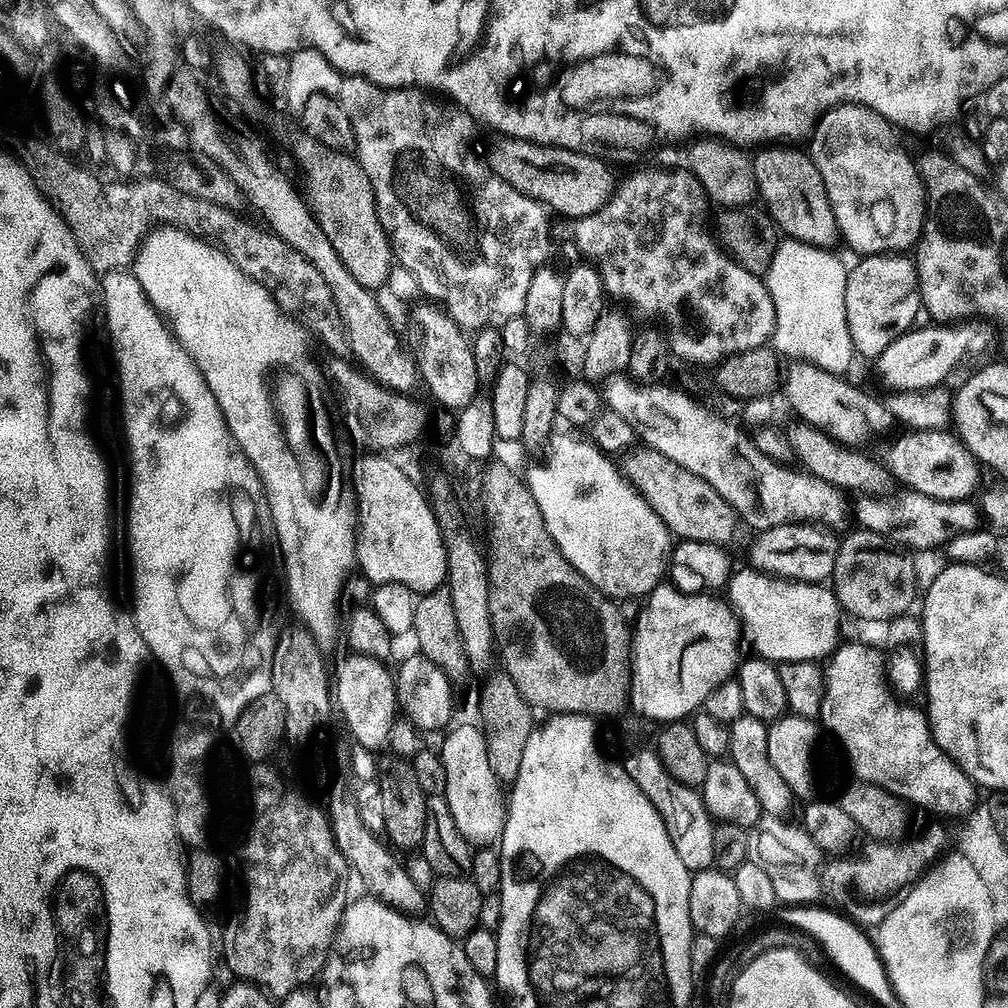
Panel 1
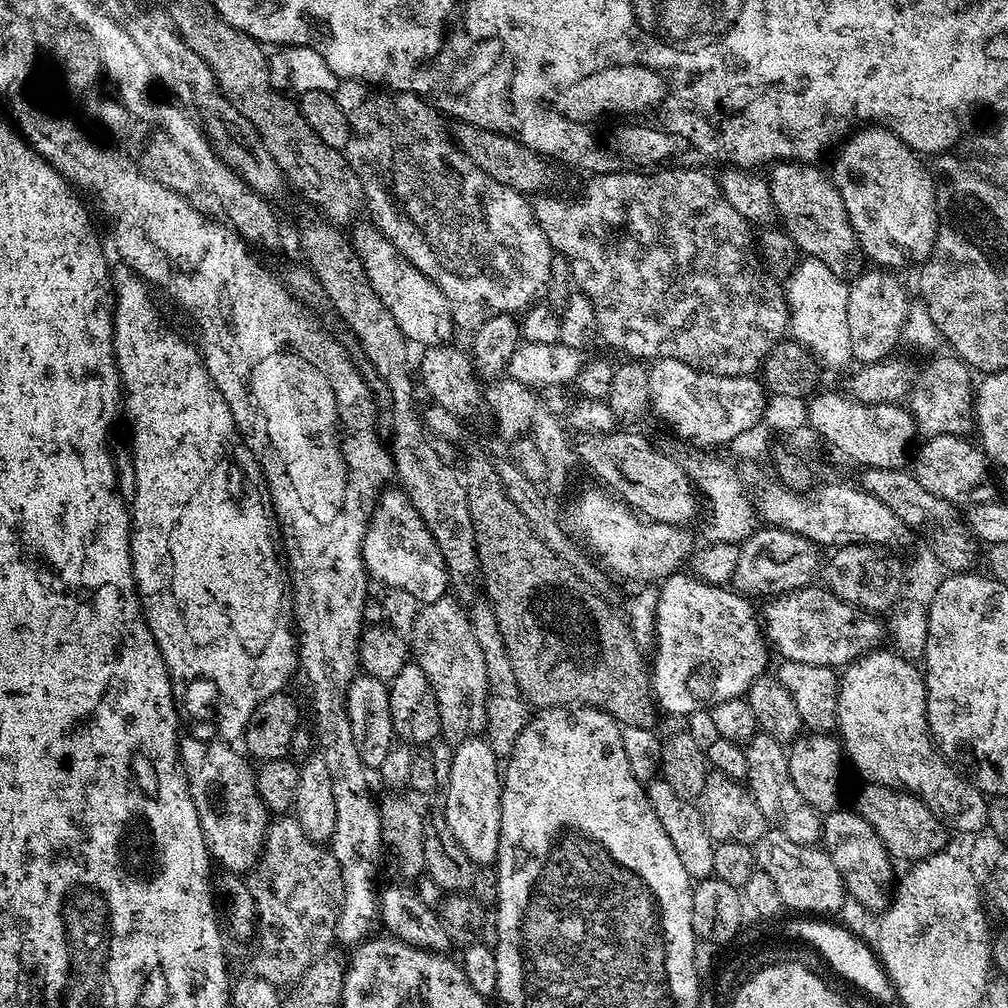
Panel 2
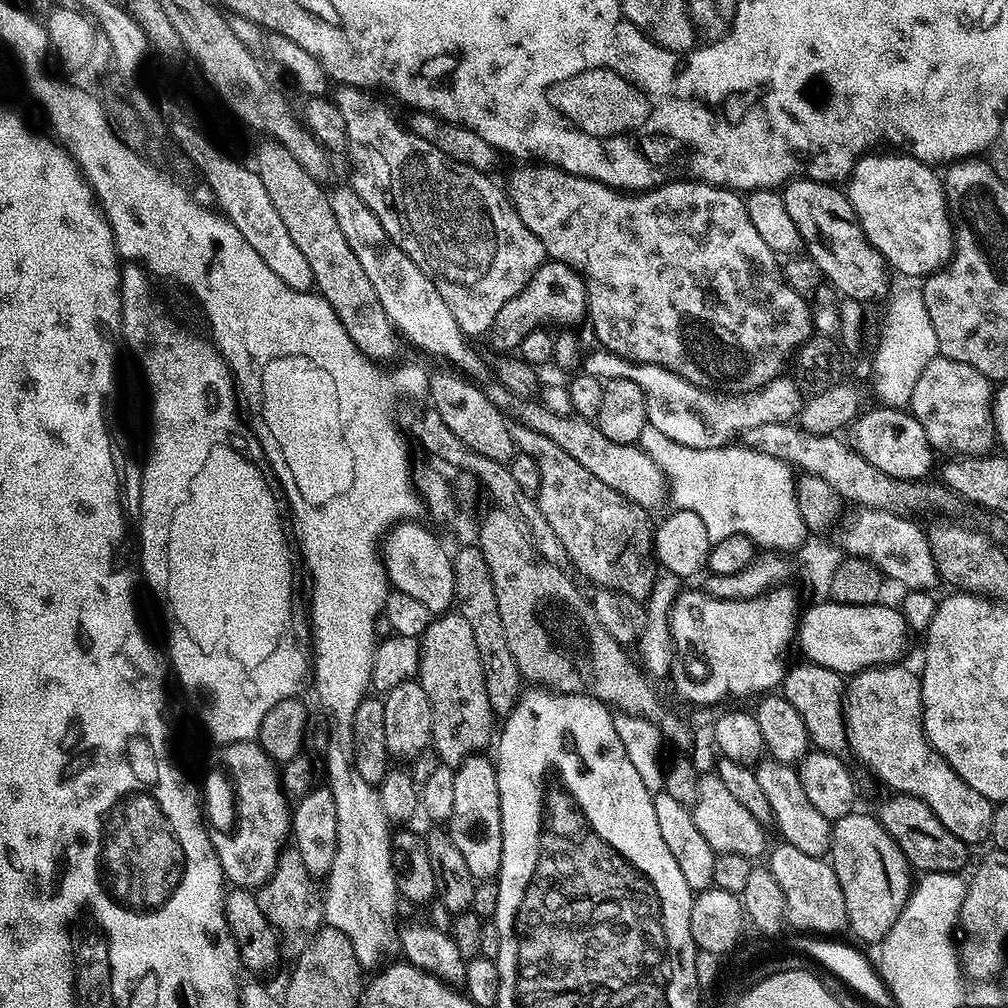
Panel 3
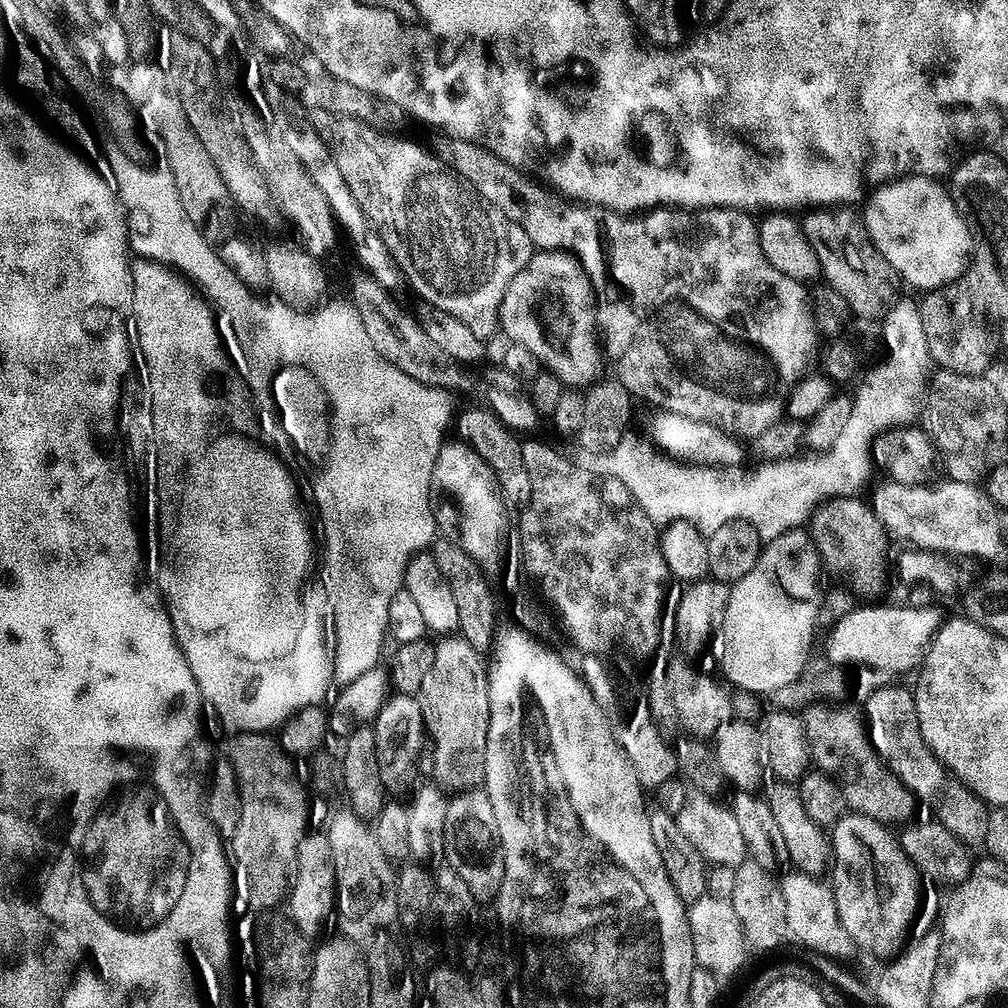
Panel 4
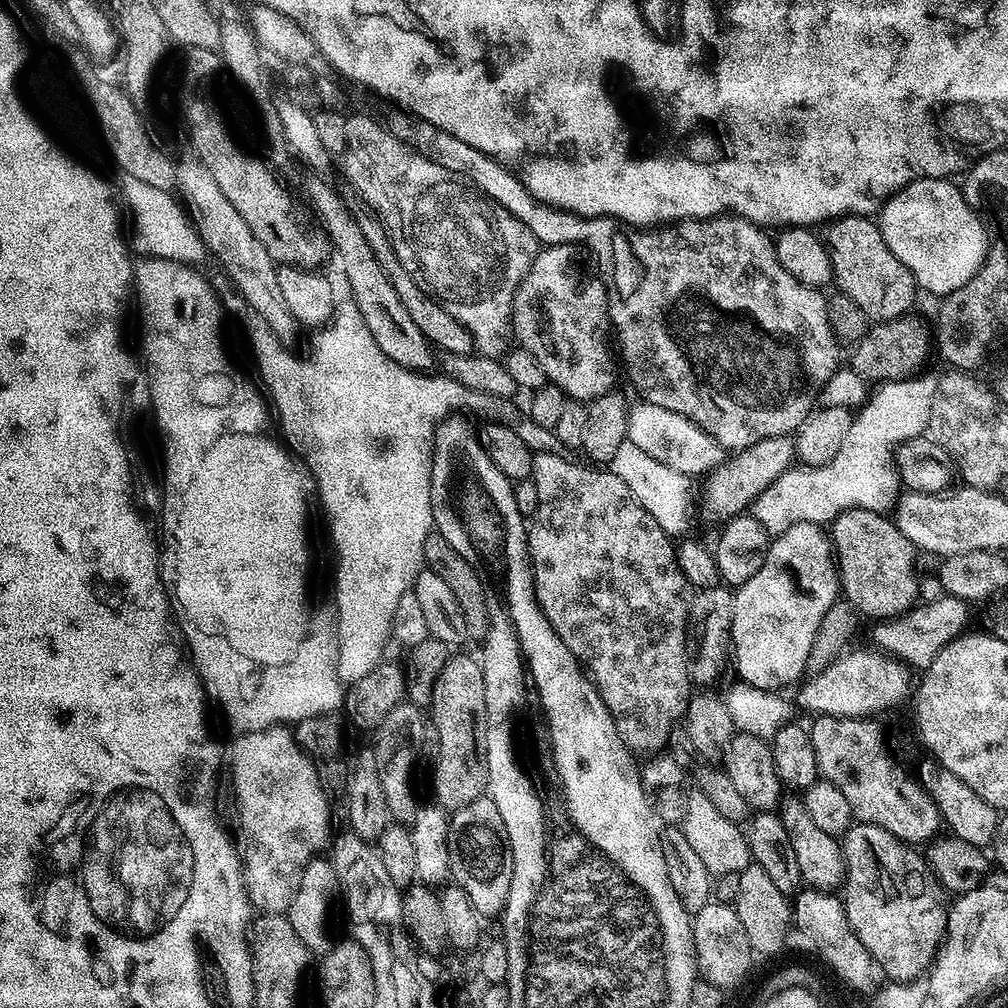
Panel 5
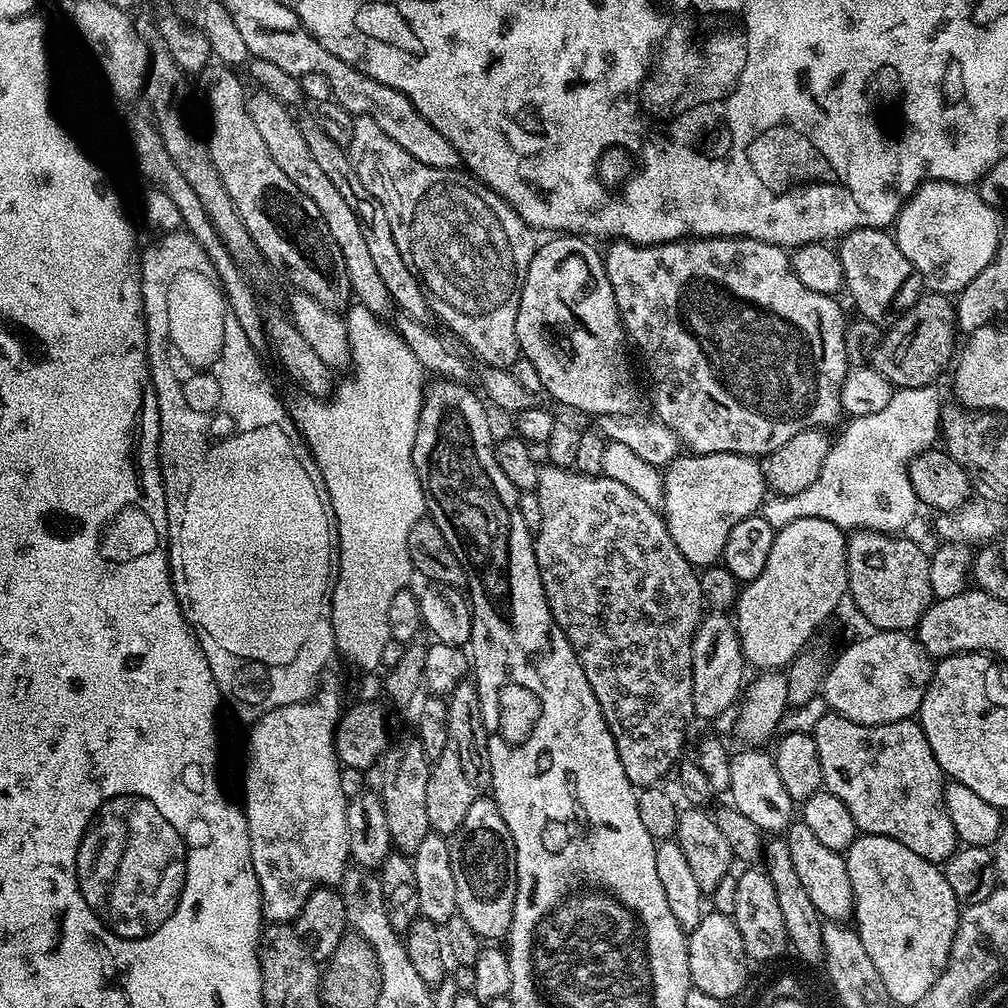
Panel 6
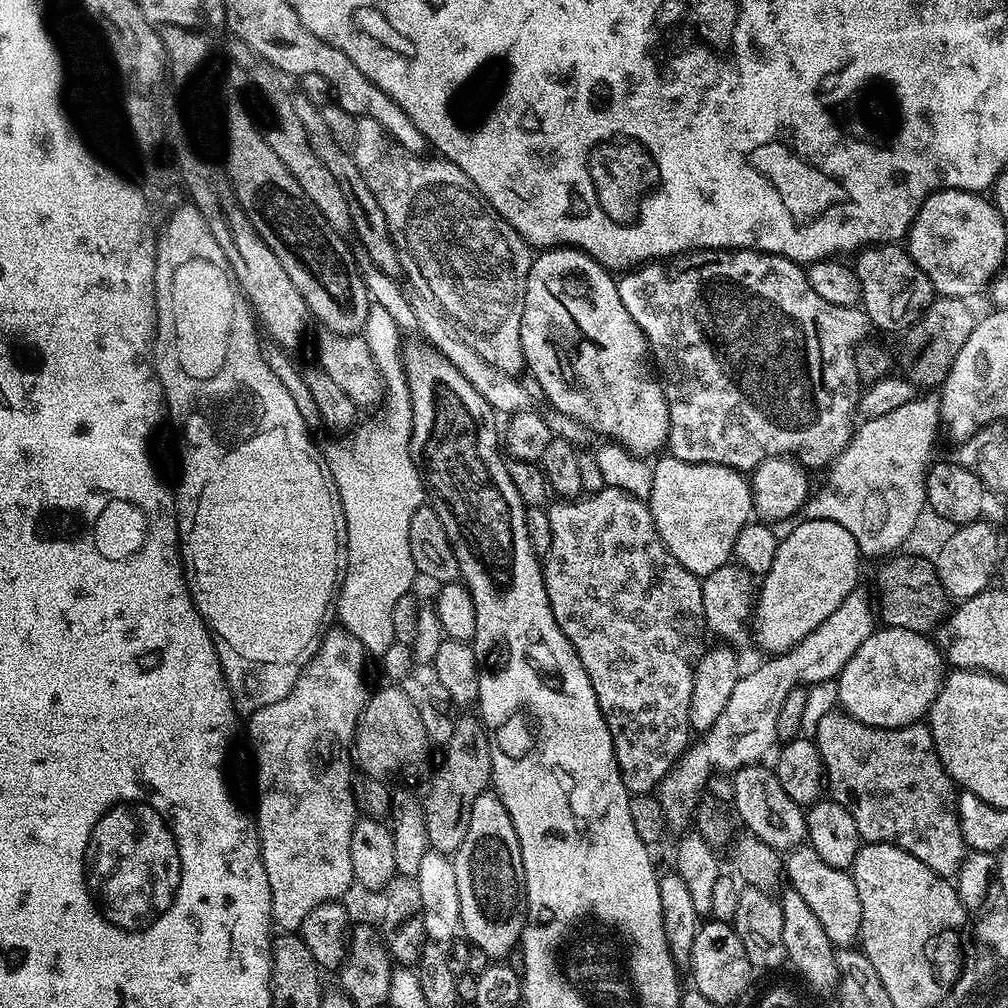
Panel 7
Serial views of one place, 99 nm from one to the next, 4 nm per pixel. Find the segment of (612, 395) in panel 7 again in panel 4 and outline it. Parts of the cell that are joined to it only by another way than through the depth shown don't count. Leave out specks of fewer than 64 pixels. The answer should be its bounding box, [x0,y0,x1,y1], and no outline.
[498,251,602,389]

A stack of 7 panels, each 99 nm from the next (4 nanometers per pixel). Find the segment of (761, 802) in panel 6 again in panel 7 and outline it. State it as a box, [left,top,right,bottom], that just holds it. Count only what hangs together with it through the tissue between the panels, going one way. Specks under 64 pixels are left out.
[732,762,808,854]

